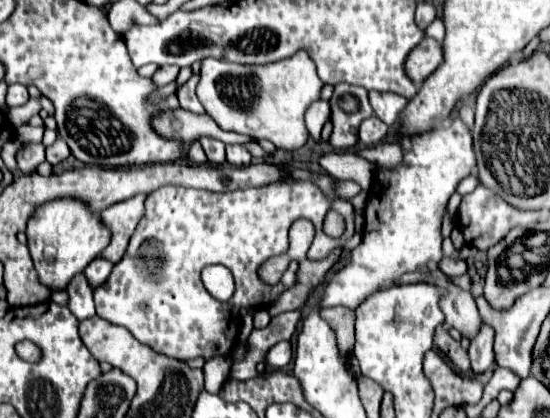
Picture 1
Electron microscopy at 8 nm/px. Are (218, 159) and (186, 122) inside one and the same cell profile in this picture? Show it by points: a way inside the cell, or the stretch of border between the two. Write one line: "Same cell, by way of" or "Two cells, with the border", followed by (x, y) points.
Two cells, with the border (198, 140), (203, 136), (208, 136), (214, 139), (219, 139), (220, 141), (223, 141), (225, 144)

